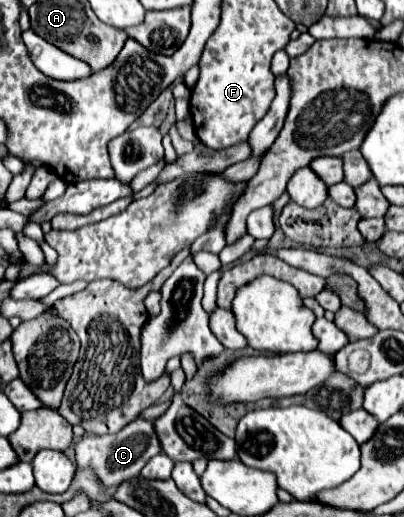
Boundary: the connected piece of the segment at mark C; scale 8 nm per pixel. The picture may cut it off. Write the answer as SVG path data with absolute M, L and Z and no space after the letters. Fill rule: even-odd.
M136 418L116 434L84 436L80 440L80 444L76 446L76 462L78 462L78 468L84 468L84 466L94 468L94 472L98 474L102 484L112 486L112 484L120 484L124 480L136 478L140 474L140 470L146 466L146 462L152 456L160 454L160 450L162 448L160 448L160 440L158 440L158 434L154 428L154 420Z

